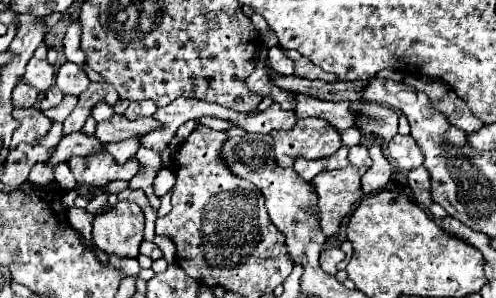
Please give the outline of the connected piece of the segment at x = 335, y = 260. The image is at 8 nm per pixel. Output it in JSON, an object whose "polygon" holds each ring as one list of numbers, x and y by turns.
{"polygon":[[338,247,326,249,326,251,322,251,322,255,320,255,320,267,322,267,326,273,334,275,334,273,336,273,336,265,338,265,342,259,344,259,344,251,342,251,342,249,338,249]]}

